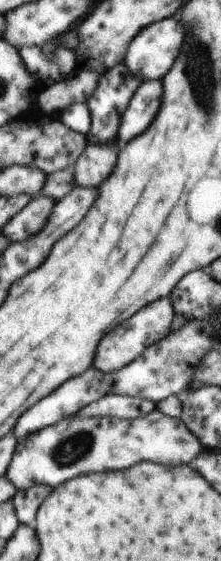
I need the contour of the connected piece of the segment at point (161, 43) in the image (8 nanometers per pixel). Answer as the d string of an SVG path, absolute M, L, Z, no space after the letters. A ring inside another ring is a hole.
M170 17L140 31L129 43L122 63L142 79L162 79L172 67L184 39L184 27Z

